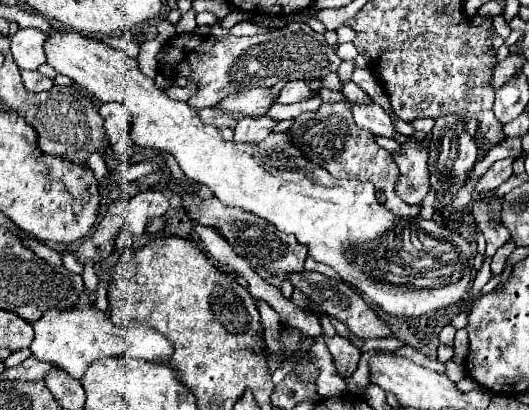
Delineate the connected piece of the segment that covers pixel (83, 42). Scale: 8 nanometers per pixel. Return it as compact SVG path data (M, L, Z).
M60 28L48 30L44 52L46 52L46 62L58 74L70 76L76 84L92 92L100 102L124 104L134 118L132 140L136 144L170 152L190 180L208 186L216 194L216 198L226 206L248 210L272 222L278 230L286 234L294 234L300 244L308 246L310 258L332 266L342 276L344 282L356 286L384 312L394 316L424 316L428 312L436 312L440 308L460 302L470 292L474 280L474 268L470 266L470 258L466 258L468 242L456 230L438 224L436 220L394 216L376 200L372 182L332 178L328 170L308 162L292 146L292 142L288 142L288 136L282 132L270 134L264 142L256 146L224 142L216 126L202 124L194 108L190 108L186 102L168 98L168 94L154 84L154 78L144 76L134 58L82 32L60 30Z

